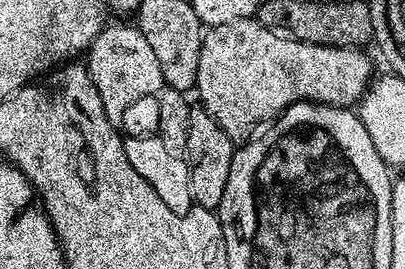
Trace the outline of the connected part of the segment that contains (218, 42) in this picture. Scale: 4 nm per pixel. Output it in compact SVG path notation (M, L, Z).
M254 17L240 18L235 22L205 30L194 89L202 100L199 101L201 108L206 109L208 115L216 119L216 123L220 123L231 141L242 143L255 130L273 122L274 118L297 101L314 101L317 105L357 106L372 80L370 61L362 53L365 52L358 47L341 49L331 45L313 45L307 41L297 41L295 37L288 37L277 29L264 27Z

